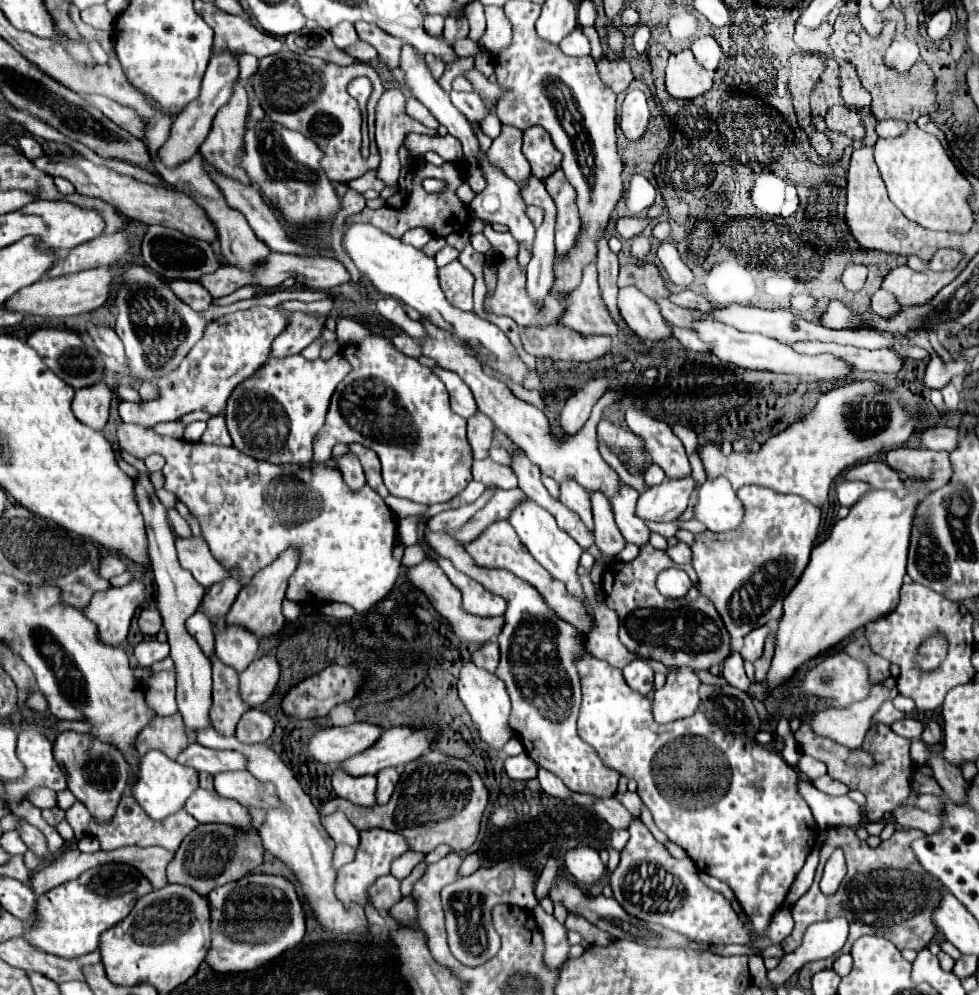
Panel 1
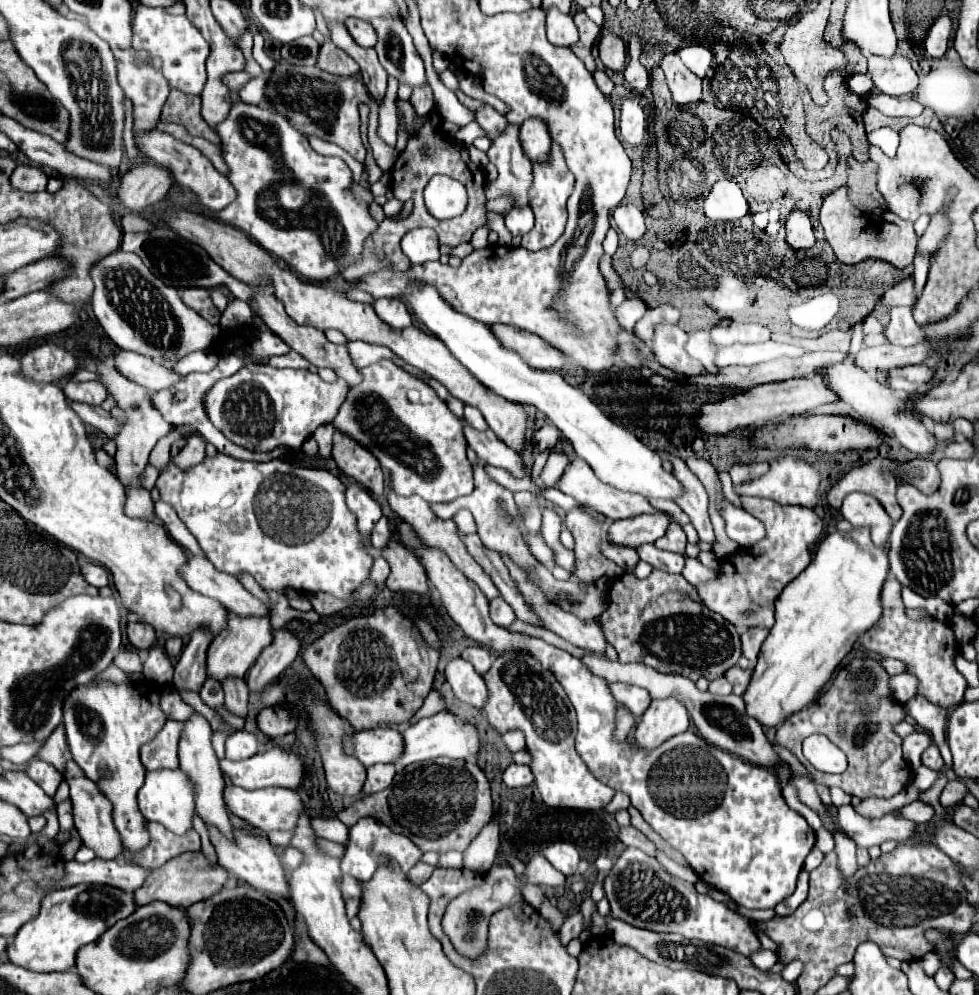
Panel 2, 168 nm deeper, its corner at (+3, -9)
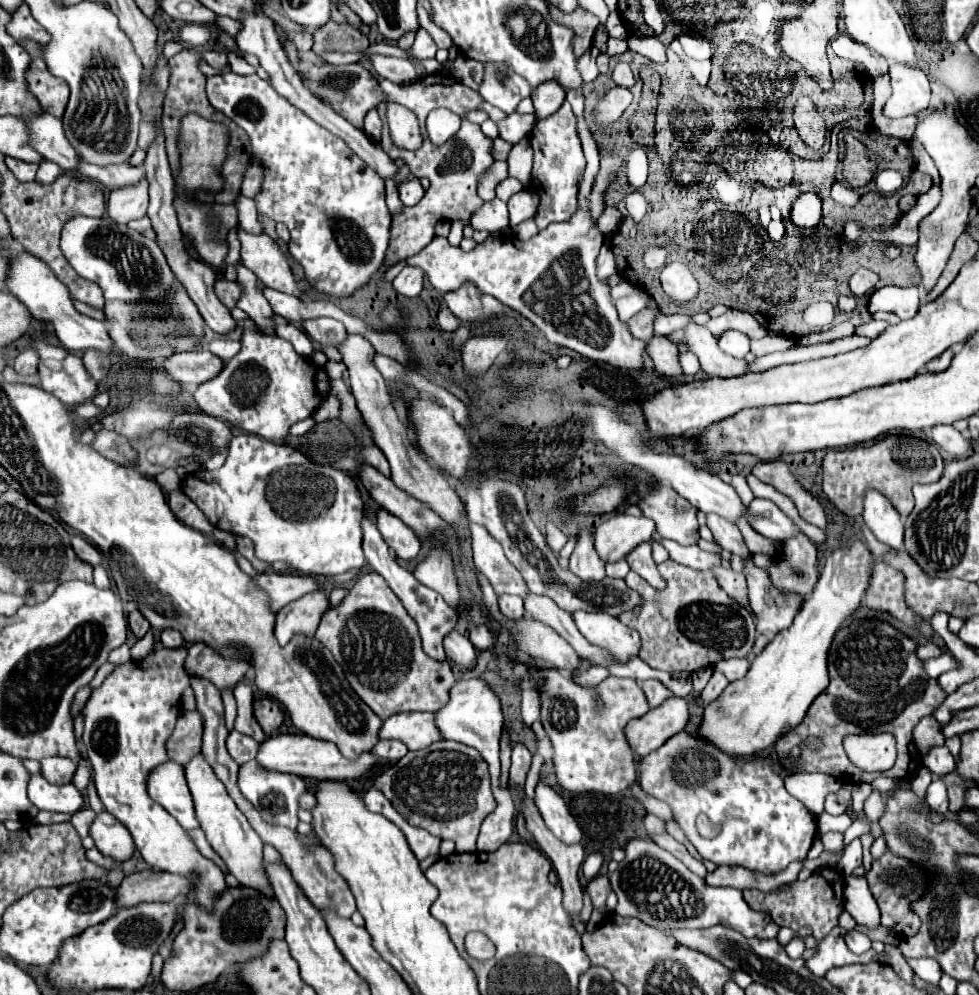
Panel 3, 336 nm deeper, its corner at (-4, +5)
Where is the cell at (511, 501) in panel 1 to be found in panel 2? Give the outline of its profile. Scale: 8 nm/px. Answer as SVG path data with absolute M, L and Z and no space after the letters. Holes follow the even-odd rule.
M552 452L550 458L548 458L548 462L546 462L546 466L544 466L544 470L542 470L542 474L540 474L540 484L544 488L554 486L562 478L566 464L568 464L568 454Z

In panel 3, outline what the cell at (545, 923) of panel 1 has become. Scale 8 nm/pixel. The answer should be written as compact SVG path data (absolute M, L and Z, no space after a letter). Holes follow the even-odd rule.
M597 876L587 884L587 894L593 902L593 908L603 908L607 894L609 894L609 878L607 876Z

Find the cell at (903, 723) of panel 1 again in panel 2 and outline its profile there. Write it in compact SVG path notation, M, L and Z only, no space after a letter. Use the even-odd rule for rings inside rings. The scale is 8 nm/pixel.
M916 730L914 734L906 736L904 738L904 758L910 762L912 768L918 768L920 766L920 756L922 752L932 746L932 736L924 730Z

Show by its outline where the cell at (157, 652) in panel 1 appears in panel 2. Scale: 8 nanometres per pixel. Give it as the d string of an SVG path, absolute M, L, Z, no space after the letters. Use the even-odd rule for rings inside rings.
M118 652L114 664L124 672L142 672L142 660L138 652Z

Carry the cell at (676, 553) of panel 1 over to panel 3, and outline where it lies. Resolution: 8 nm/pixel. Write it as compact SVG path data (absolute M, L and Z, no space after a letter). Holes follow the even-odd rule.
M715 566L711 570L719 582L719 586L731 596L735 598L741 606L745 606L749 610L749 602L747 602L747 584L745 584L745 576L741 572L735 572L731 568L725 566Z

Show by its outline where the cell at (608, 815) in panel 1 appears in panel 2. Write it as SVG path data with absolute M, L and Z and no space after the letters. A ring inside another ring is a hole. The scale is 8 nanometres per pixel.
M628 826L628 828L620 828L620 842L624 846L634 846L634 848L640 848L642 852L650 854L652 858L656 856L656 846L640 832L636 830L634 826Z

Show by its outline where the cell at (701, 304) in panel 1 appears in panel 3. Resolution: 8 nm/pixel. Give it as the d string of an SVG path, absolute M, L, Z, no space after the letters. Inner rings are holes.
M643 308L639 314L635 314L629 322L627 322L627 326L629 326L629 330L631 330L631 334L635 336L635 338L641 338L641 340L645 340L645 342L649 342L651 338L653 338L653 322L655 322L655 318L659 316L659 310L651 310L651 308Z

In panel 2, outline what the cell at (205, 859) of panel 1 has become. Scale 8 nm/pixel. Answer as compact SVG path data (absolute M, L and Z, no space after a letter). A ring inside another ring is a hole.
M182 854L182 856L166 862L164 866L152 870L152 874L148 874L144 886L134 892L134 902L136 902L136 906L144 906L148 902L160 900L174 908L188 908L190 904L206 900L212 894L216 894L218 890L222 890L226 880L228 880L228 872L218 864L210 864L204 858L204 854Z

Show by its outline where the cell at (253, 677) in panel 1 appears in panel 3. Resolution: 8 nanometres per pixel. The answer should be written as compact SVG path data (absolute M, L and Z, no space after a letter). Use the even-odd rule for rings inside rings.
M311 592L281 608L275 620L277 642L285 646L295 634L313 636L327 608L329 608L329 600L325 592Z

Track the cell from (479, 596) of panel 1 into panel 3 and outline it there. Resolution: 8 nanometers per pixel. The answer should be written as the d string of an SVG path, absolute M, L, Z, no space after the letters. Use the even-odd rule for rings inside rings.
M511 594L499 596L499 608L507 618L521 618L525 614L521 596L511 596Z

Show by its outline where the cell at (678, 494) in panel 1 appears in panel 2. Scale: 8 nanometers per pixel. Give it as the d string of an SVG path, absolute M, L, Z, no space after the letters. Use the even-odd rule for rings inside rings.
M642 514L628 520L616 520L608 528L608 540L616 546L638 548L664 536L670 520L668 514Z

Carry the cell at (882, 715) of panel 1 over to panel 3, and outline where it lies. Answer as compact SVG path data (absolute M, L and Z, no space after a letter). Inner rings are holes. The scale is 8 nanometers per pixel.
M925 716L923 720L919 720L919 724L915 724L913 728L913 740L919 748L919 752L925 756L935 744L943 744L945 738L939 732L941 724L933 718L933 716Z

